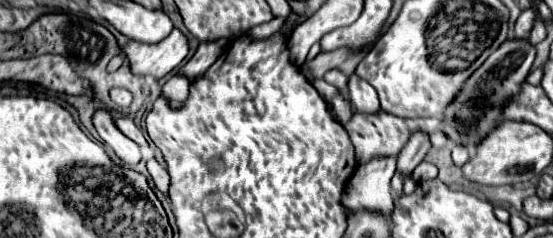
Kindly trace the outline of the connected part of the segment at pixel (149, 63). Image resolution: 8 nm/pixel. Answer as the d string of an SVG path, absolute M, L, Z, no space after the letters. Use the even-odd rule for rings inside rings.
M173 30L173 34L159 44L143 44L137 40L129 40L123 52L129 58L133 74L153 76L159 80L187 58L189 42L179 30Z

